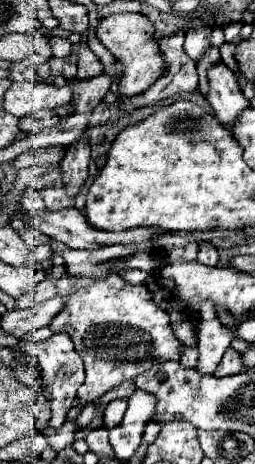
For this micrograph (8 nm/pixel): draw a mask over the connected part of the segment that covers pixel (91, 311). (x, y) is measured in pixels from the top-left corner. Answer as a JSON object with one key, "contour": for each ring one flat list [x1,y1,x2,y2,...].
{"contour":[[108,274,90,286,66,296,64,308,52,318,54,332,70,334,76,352,86,366,86,380,78,388,80,402,92,402,114,386,134,380,160,360,178,360,180,340,170,328,170,318,150,298,146,286,126,284,120,288,120,276]]}

